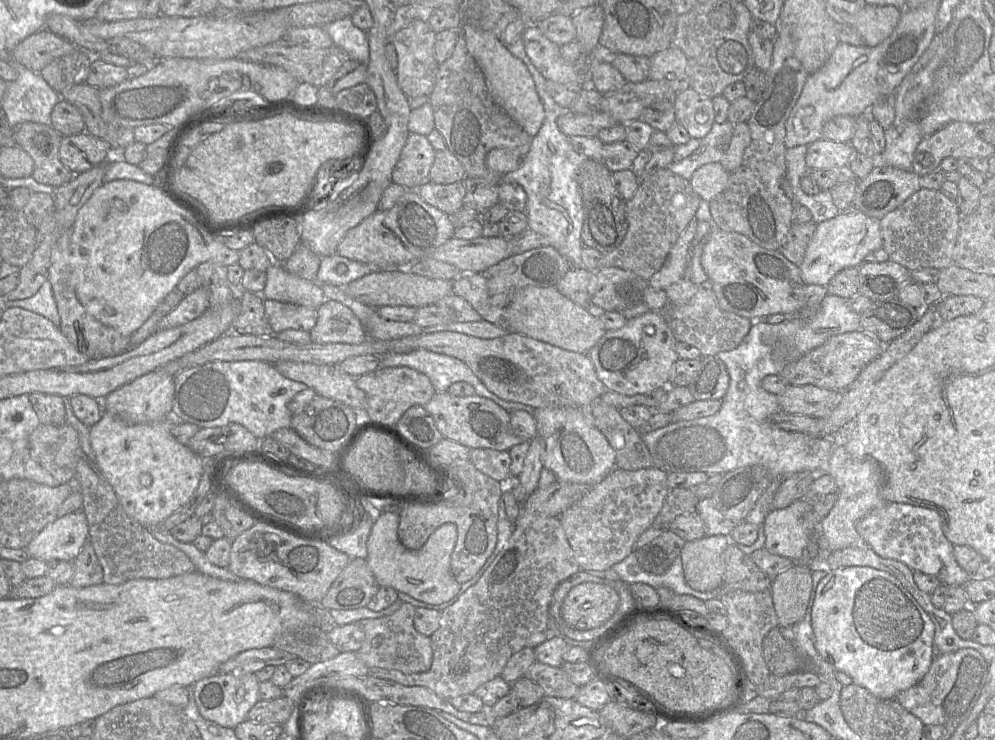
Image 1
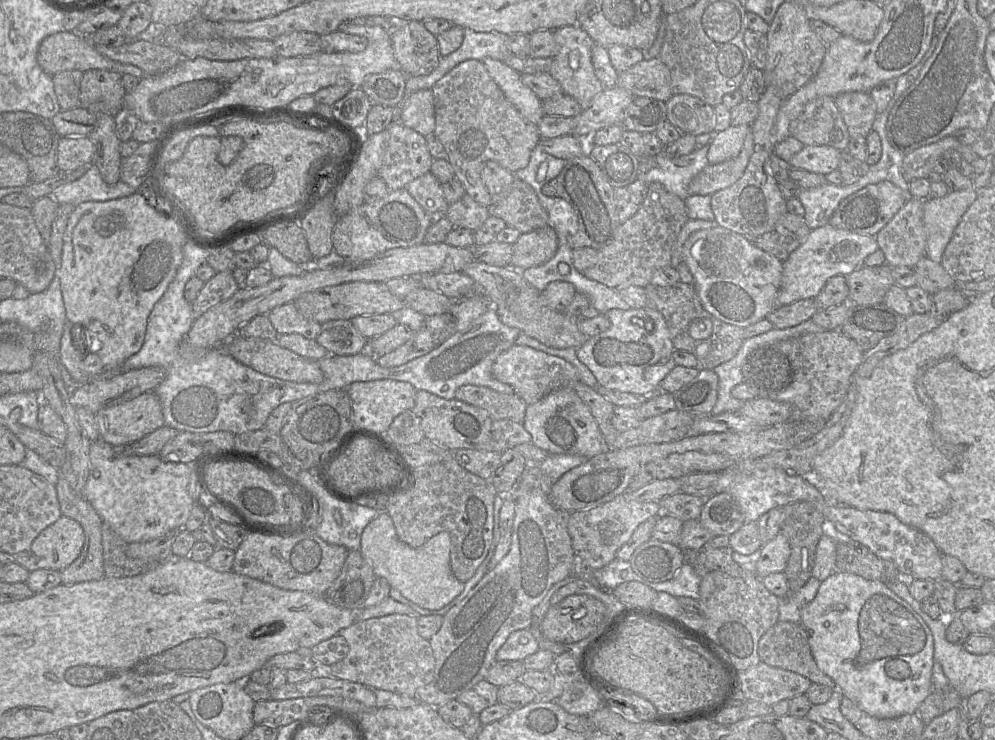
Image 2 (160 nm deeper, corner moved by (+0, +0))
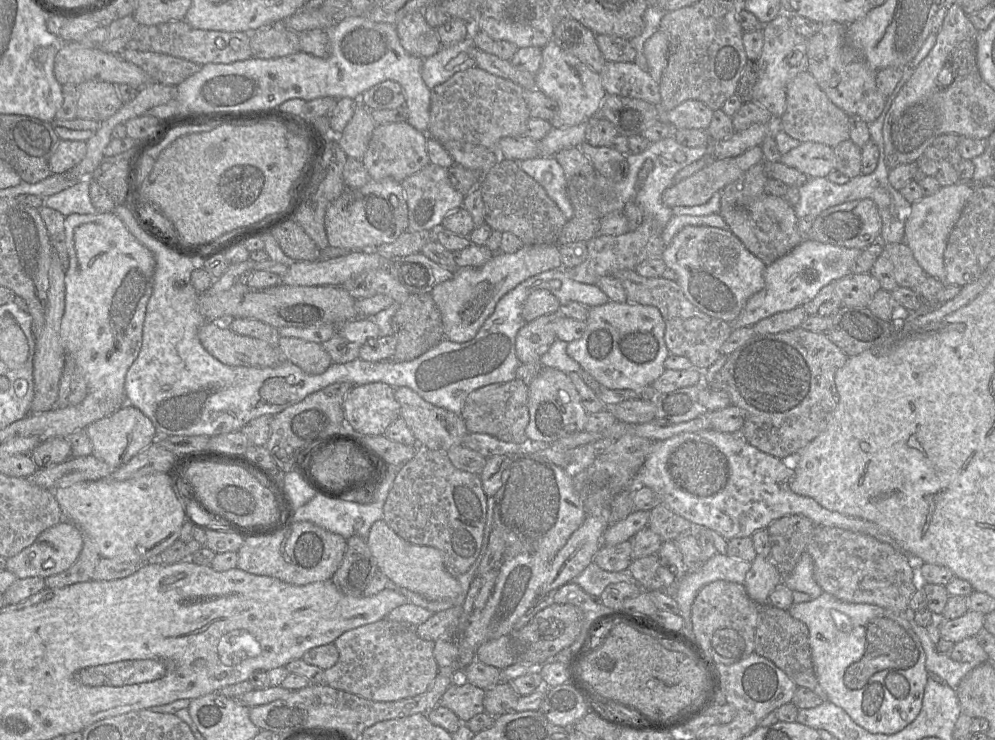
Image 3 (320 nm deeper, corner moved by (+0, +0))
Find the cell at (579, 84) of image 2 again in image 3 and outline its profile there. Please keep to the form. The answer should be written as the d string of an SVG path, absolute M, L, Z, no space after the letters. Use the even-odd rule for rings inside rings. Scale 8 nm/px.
M553 40L542 48L542 62L535 75L536 89L556 101L558 112L550 121L553 128L574 126L597 116L607 93L598 73L577 57L563 51Z

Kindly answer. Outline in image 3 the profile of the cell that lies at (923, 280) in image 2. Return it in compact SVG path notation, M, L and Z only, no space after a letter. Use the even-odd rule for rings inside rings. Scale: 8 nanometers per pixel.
M905 243L885 244L883 254L893 264L894 277L899 287L914 288L929 276L920 267Z

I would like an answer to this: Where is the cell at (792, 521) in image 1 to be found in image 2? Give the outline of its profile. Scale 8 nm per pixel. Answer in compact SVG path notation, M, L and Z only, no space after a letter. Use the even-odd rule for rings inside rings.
M778 533L772 540L761 547L755 574L762 579L772 573L783 572L790 553L791 549L787 538Z

